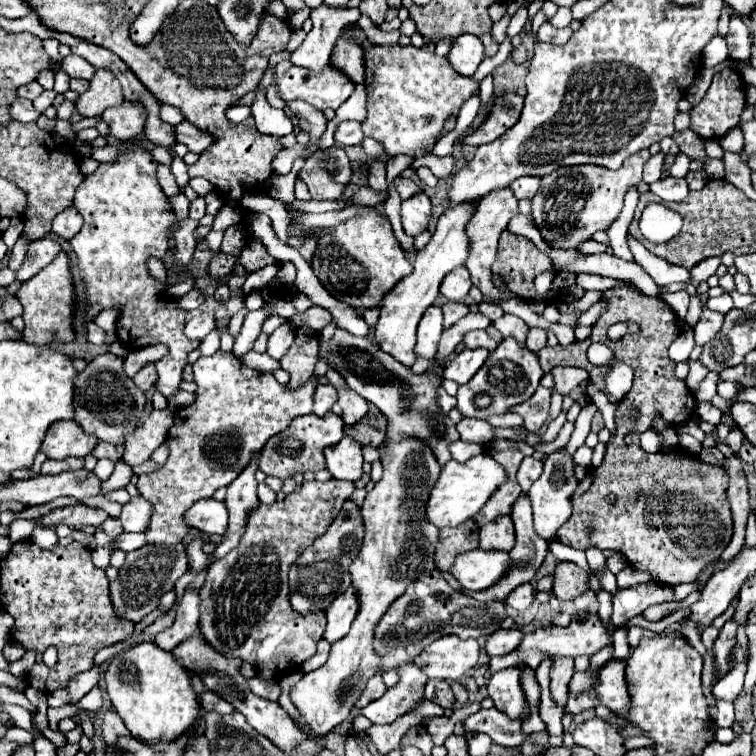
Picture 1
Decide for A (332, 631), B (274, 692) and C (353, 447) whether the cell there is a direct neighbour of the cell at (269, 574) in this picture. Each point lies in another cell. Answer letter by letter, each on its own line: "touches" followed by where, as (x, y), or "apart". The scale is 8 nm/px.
A: touches (325, 624)
B: touches (267, 679)
C: touches (343, 479)

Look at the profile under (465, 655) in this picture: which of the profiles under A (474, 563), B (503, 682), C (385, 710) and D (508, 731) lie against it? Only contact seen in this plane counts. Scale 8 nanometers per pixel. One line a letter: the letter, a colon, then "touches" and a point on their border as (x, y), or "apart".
A: apart
B: apart
C: touches (421, 670)
D: apart

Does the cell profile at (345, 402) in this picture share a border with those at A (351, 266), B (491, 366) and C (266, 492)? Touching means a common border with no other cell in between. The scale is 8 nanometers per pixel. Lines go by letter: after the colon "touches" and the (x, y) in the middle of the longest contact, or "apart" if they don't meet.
A: apart
B: apart
C: apart

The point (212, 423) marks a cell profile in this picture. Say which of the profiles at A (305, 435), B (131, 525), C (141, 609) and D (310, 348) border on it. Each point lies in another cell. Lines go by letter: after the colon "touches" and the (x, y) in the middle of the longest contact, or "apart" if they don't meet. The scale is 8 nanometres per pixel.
A: touches (283, 430)
B: touches (151, 512)
C: touches (163, 544)
D: touches (300, 385)

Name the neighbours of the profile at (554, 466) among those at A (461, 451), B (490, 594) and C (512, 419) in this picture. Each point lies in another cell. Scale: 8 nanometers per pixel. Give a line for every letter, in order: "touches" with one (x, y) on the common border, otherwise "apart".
A: apart
B: touches (532, 521)
C: apart

